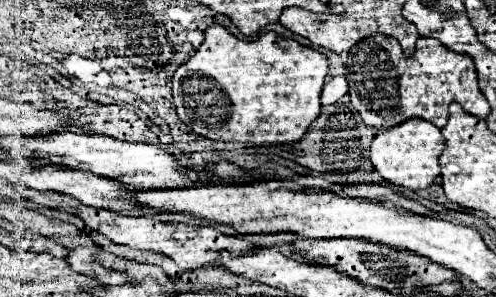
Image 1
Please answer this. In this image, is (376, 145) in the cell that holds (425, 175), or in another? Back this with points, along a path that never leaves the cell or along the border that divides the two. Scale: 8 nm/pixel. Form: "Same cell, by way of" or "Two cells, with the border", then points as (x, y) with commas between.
Same cell, by way of (401, 157)

